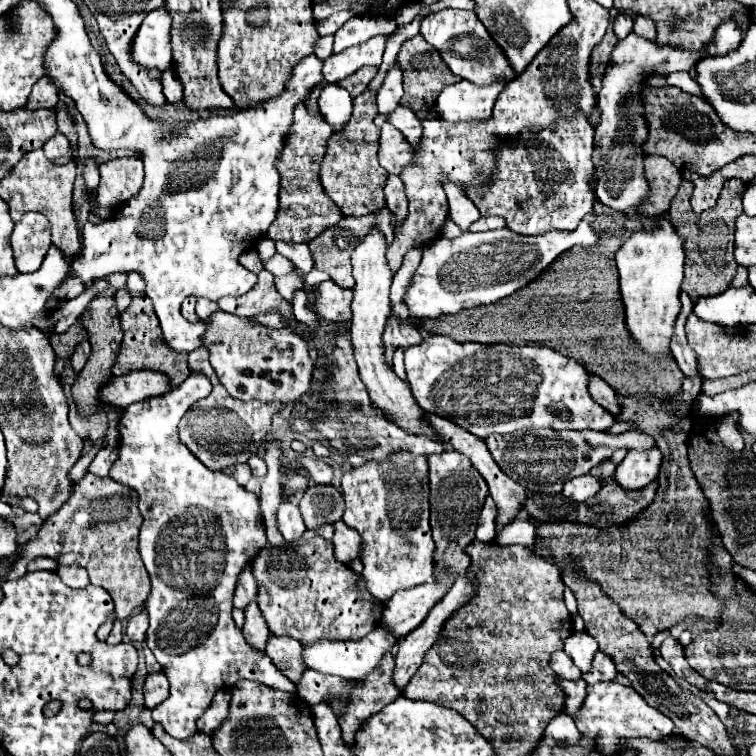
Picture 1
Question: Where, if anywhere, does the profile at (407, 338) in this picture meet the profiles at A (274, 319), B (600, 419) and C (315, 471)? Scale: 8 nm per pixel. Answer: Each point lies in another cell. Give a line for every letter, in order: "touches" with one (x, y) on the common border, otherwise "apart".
A: apart
B: touches (417, 344)
C: apart

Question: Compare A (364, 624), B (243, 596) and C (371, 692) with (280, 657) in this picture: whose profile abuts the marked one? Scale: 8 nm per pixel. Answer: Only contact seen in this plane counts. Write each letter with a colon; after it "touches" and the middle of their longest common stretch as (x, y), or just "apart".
A: touches (289, 637)
B: apart
C: apart

